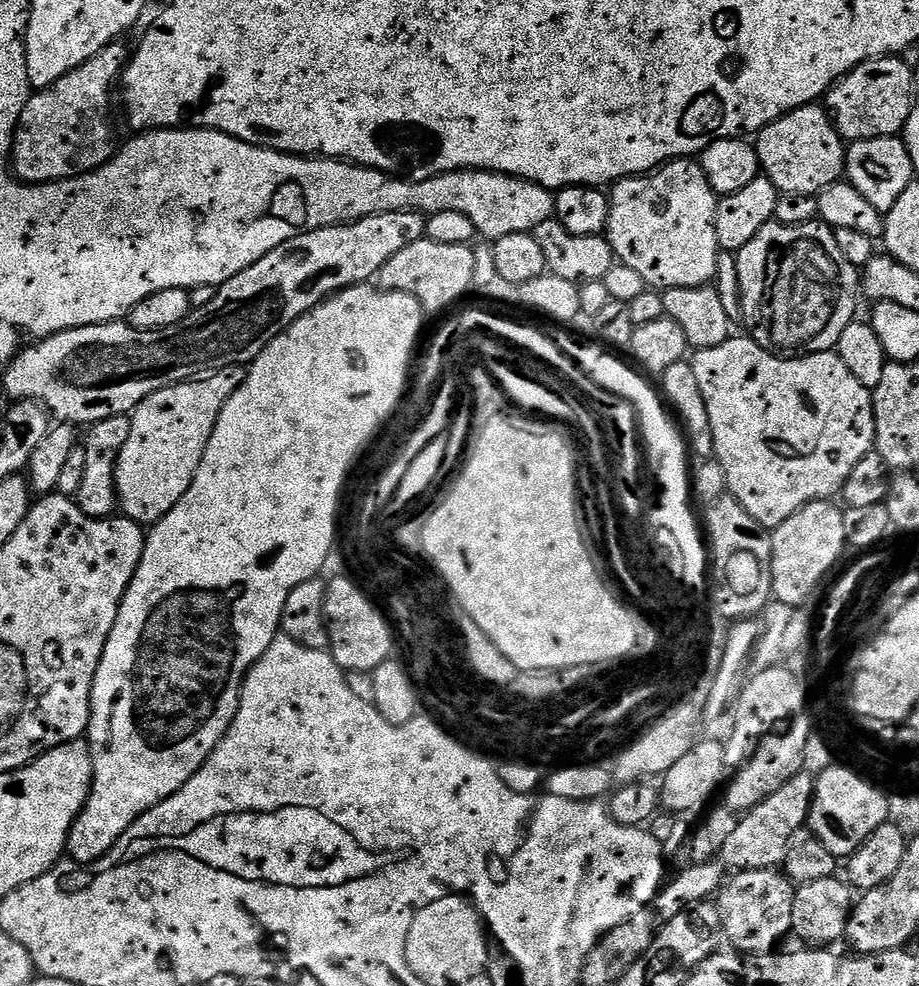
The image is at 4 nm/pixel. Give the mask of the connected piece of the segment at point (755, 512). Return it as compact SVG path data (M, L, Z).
M733 335L726 342L713 348L701 348L691 357L690 363L694 375L698 378L698 390L702 390L702 398L706 402L706 414L710 414L710 430L714 434L714 459L722 462L722 470L726 470L728 492L738 501L763 528L775 530L779 524L786 522L790 514L802 510L806 505L813 504L815 500L828 500L832 495L843 489L846 478L850 478L850 470L858 466L858 462L868 452L873 451L876 443L876 423L872 413L872 392L850 370L846 370L846 362L836 355L835 351L813 352L800 354L795 358L785 358L767 348L758 346L747 335Z

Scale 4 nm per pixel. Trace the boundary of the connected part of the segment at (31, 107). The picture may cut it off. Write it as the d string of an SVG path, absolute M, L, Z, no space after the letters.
M123 43L107 44L94 58L82 62L70 74L58 78L48 88L33 91L28 97L26 106L20 115L20 121L16 127L16 134L12 142L11 167L15 175L25 184L50 184L58 180L73 180L95 168L107 164L118 151L118 143L112 137L112 120L108 117L108 107L112 100L108 97L108 91L112 83L119 81L122 69L129 59L130 52L123 48Z

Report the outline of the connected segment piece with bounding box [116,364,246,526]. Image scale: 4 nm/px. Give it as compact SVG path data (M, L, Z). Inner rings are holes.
M235 364L203 378L185 380L183 384L171 384L168 388L150 394L131 413L130 438L126 438L126 446L122 446L116 463L116 499L119 511L127 519L134 520L141 526L151 526L170 514L170 510L174 510L182 494L190 490L194 474L202 462L202 454L210 442L210 434L214 434L214 426L226 402L236 393L238 386L242 386L245 375L245 369Z

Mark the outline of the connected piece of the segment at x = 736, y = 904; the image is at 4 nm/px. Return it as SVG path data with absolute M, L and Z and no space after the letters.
M763 868L749 872L736 872L718 893L722 932L728 935L733 949L745 954L767 954L777 947L784 935L792 932L792 915L796 888L783 871Z

